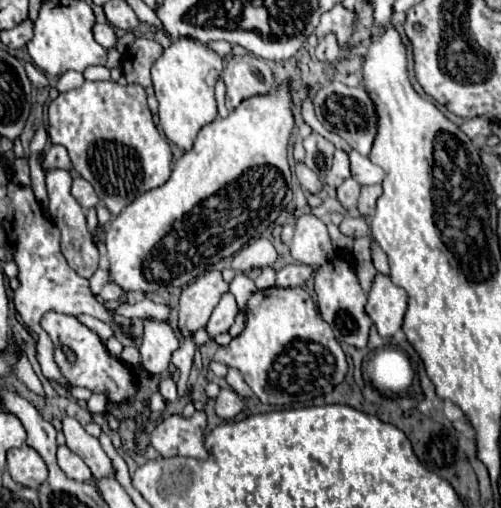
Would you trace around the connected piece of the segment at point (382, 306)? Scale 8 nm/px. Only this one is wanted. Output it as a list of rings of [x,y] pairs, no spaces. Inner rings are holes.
[[[377,272],[369,290],[369,302],[365,310],[377,326],[377,332],[389,338],[397,330],[401,330],[407,310],[407,294],[403,288],[395,286],[389,276]]]

